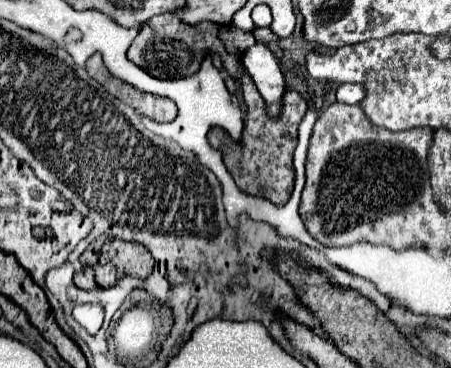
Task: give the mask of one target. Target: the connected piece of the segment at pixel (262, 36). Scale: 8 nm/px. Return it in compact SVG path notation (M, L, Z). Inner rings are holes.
M269 27L256 28L253 31L254 37L256 37L257 43L268 44L270 42L278 42L280 38L272 33Z

